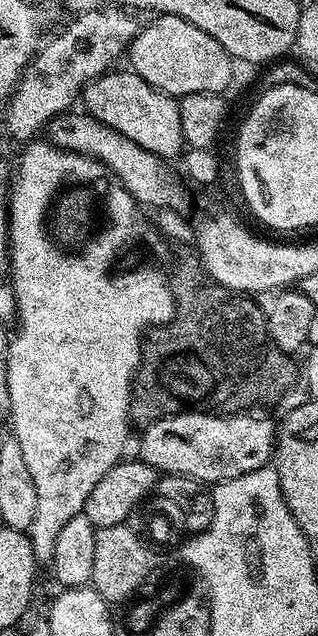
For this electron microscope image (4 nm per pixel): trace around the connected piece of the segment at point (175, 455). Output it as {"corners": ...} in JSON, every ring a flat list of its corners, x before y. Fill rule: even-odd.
{"corners":[[256,412,188,413,192,414,172,414,150,423,140,438,139,457,161,475,181,474,205,484,215,484,254,472,273,461,278,433,275,421,259,418],[216,426,228,426,228,430,219,434]]}

